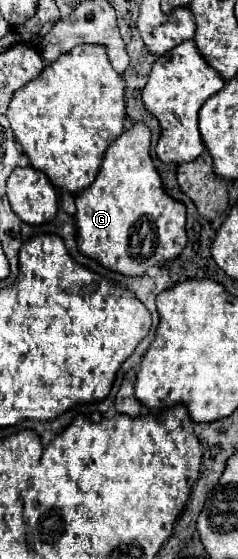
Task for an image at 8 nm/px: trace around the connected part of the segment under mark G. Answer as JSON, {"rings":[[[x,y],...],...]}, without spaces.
{"rings":[[[136,122],[130,130],[118,136],[102,160],[96,180],[76,194],[76,228],[80,252],[98,260],[102,266],[128,276],[142,276],[150,266],[162,266],[174,260],[186,248],[186,206],[166,194],[162,178],[150,156],[152,130]]]}

